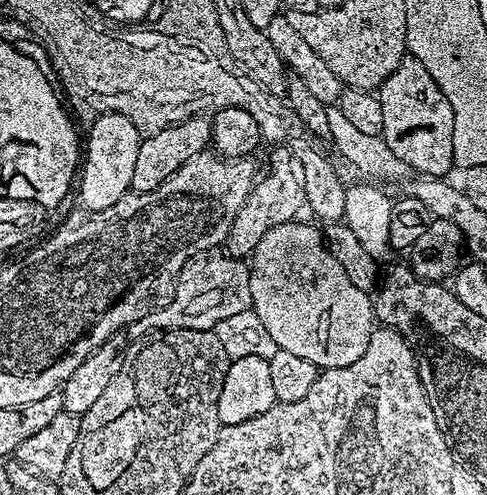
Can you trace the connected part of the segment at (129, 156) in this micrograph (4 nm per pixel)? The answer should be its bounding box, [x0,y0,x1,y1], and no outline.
[78,113,142,211]

